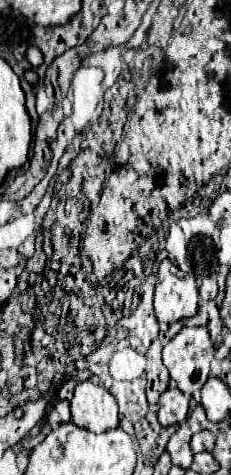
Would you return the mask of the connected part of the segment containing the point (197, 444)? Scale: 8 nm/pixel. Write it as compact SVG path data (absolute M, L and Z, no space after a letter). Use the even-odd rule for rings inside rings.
M199 431L191 437L190 442L191 449L194 454L200 453L203 451L211 452L215 446L215 435L211 431Z

